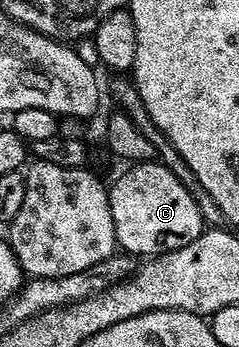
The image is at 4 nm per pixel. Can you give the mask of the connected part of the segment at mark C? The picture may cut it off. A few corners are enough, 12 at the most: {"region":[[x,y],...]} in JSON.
{"region":[[166,165],[108,186],[117,243],[160,255],[207,222]]}

